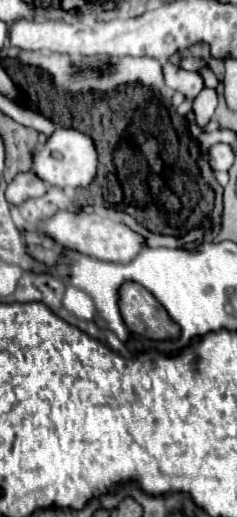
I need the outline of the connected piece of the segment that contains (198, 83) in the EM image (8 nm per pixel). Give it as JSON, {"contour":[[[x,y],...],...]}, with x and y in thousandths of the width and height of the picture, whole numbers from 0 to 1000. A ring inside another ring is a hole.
{"contour":[[[717,120],[692,124],[692,151],[700,151],[700,166],[768,178],[793,193],[819,193],[861,170],[861,151],[835,139],[793,139]]]}

